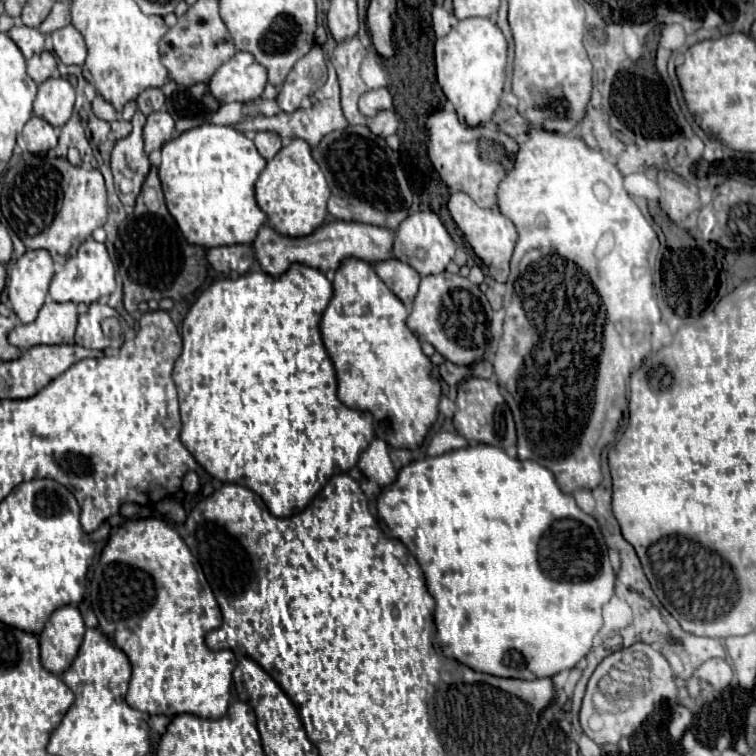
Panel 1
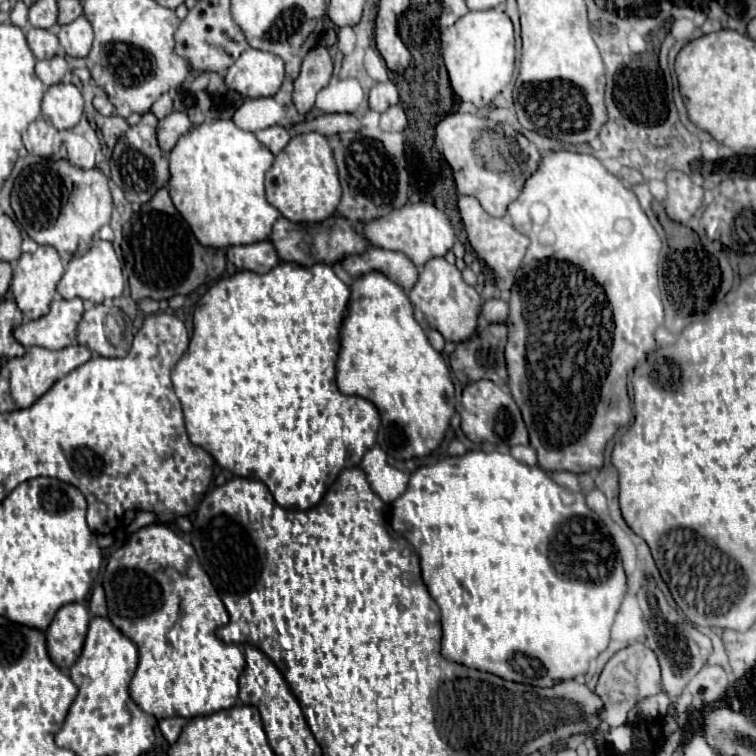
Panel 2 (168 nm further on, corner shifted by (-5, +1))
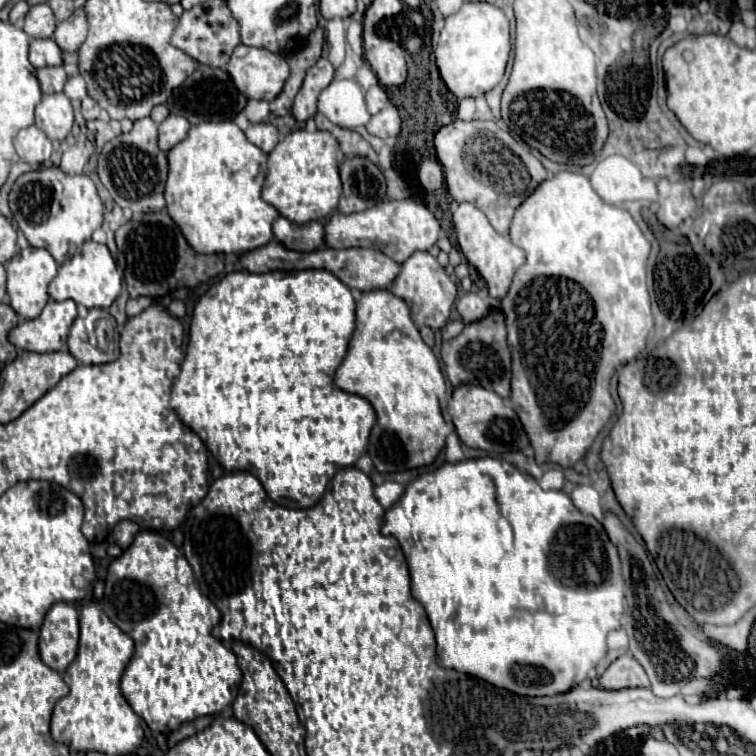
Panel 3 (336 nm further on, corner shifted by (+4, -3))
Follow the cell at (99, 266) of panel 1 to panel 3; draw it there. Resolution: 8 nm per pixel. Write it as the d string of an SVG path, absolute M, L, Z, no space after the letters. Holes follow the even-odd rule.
M87 240L69 262L59 266L57 276L49 284L49 296L53 300L73 300L77 304L83 304L87 308L109 308L113 300L121 292L121 276L117 272L115 260L105 244L97 244L93 240Z

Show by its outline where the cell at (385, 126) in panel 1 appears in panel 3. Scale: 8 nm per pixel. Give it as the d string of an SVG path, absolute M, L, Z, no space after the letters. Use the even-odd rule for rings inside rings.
M393 104L383 108L379 114L371 116L371 120L367 124L367 132L373 136L379 136L379 138L397 136L399 130L401 130L401 118L399 118L399 112Z

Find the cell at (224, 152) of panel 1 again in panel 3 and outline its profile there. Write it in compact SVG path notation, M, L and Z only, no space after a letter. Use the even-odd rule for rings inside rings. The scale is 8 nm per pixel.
M207 120L192 125L187 138L167 152L169 176L165 184L167 212L181 228L187 242L199 254L241 254L273 240L271 224L279 212L261 200L261 186L267 170L267 154L251 144L232 120Z

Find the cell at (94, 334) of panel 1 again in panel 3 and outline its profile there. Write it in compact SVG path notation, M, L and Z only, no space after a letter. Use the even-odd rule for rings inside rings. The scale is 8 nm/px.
M89 310L87 318L77 318L69 330L69 352L81 362L81 364L107 364L113 362L119 356L119 348L103 352L97 346L95 340L95 322L101 316L101 310Z

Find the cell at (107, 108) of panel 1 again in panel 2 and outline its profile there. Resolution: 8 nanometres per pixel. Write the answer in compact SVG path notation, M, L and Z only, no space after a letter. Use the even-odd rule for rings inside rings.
M102 92L94 96L94 108L96 108L102 116L110 116L112 110L114 110L114 106L110 104L110 100L108 100L106 94L102 94Z

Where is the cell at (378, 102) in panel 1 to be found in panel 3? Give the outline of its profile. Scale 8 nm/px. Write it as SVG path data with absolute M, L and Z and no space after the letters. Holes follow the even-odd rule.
M377 84L377 86L373 86L373 88L369 88L369 92L367 92L365 100L367 100L367 110L369 110L371 114L377 114L377 112L379 112L379 110L383 110L383 108L387 106L387 102L389 102L385 88L383 88L383 86L379 86L379 84Z

